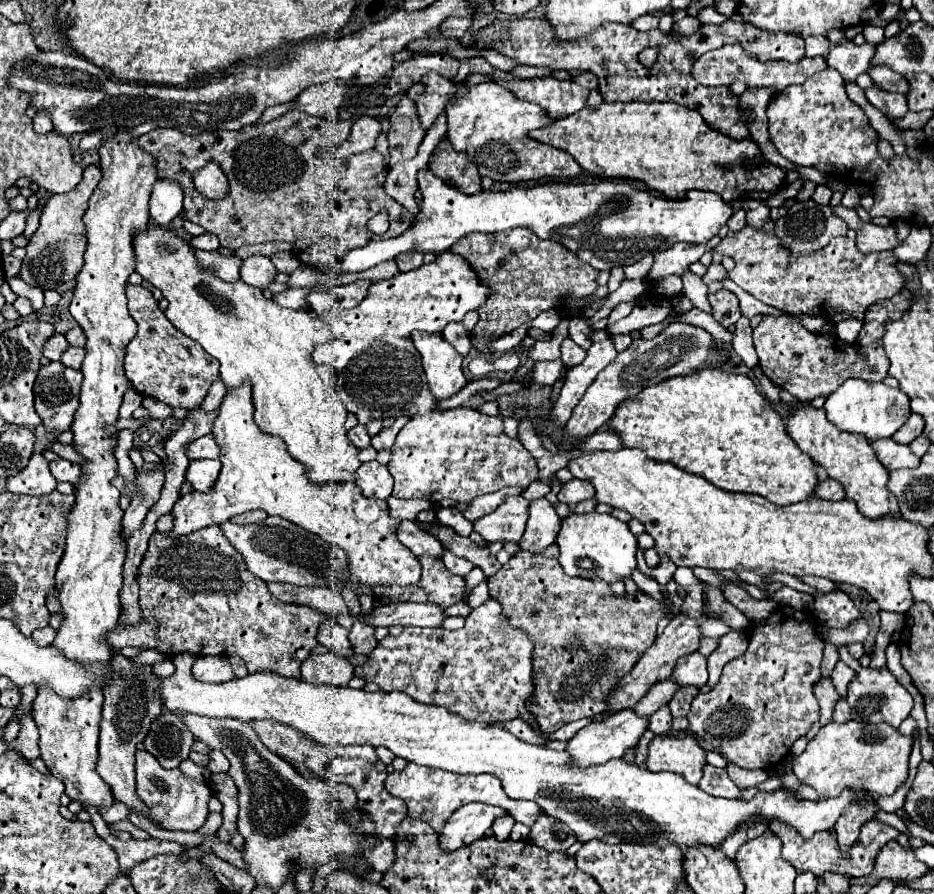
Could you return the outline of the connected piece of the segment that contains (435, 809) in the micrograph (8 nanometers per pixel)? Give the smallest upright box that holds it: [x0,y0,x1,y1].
[386,762,540,832]

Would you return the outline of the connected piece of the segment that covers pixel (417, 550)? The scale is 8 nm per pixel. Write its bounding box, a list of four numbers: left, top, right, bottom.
[398,520,442,558]

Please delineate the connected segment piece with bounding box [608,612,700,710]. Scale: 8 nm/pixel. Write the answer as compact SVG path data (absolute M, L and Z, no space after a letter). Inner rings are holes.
M682 612L676 614L676 618L664 628L662 636L658 636L654 640L654 644L642 654L642 658L636 662L636 666L632 668L632 672L628 676L624 676L618 684L618 688L612 692L612 696L608 698L610 702L610 710L624 710L624 708L632 708L646 692L652 684L660 682L660 680L666 680L670 674L672 674L672 668L676 664L678 658L686 656L686 654L692 654L698 650L698 644L700 644L700 630L696 626L696 622L688 616L684 616Z

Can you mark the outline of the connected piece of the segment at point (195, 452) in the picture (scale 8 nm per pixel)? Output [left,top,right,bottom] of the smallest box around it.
[186,434,220,460]

